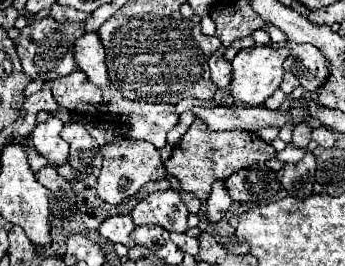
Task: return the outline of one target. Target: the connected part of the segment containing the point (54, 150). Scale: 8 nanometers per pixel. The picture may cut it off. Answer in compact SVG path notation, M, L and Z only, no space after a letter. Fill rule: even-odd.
M51 115L47 123L39 123L33 129L33 135L29 139L29 145L33 145L37 149L37 153L49 161L51 167L59 167L59 165L67 163L69 145L67 145L67 141L63 141L59 137L63 125L65 123L61 119Z

